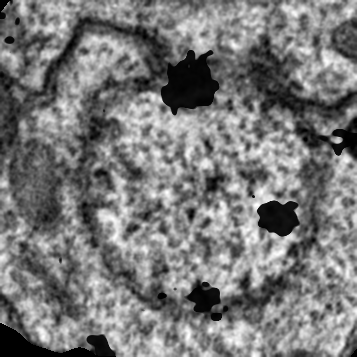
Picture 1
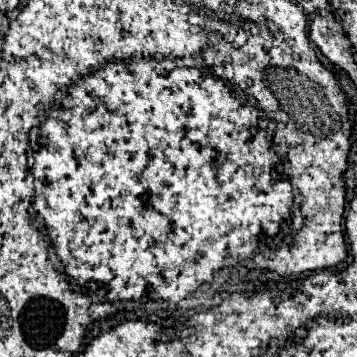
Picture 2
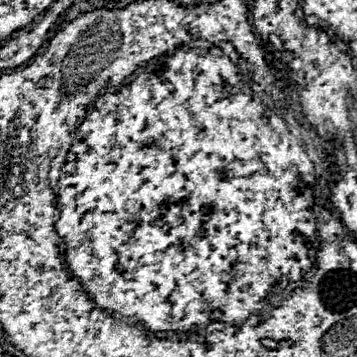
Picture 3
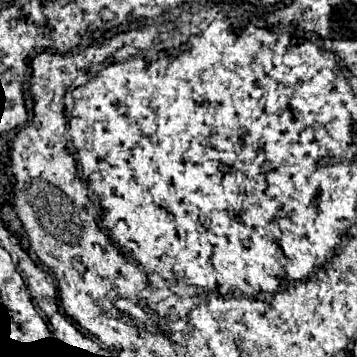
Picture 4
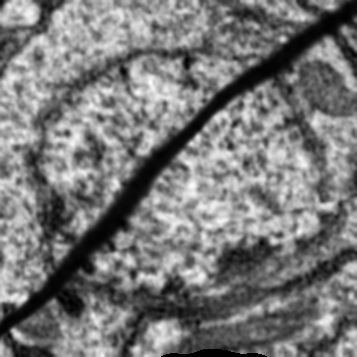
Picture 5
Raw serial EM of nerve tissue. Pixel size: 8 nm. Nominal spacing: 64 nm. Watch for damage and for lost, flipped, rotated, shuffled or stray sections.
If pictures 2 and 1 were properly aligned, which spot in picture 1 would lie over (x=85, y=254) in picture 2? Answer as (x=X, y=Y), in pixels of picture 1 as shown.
(x=298, y=168)

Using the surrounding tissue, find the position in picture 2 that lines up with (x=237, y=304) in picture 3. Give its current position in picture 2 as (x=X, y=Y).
(x=46, y=217)

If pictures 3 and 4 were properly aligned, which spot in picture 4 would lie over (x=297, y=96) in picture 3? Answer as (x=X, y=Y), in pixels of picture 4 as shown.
(x=148, y=29)

